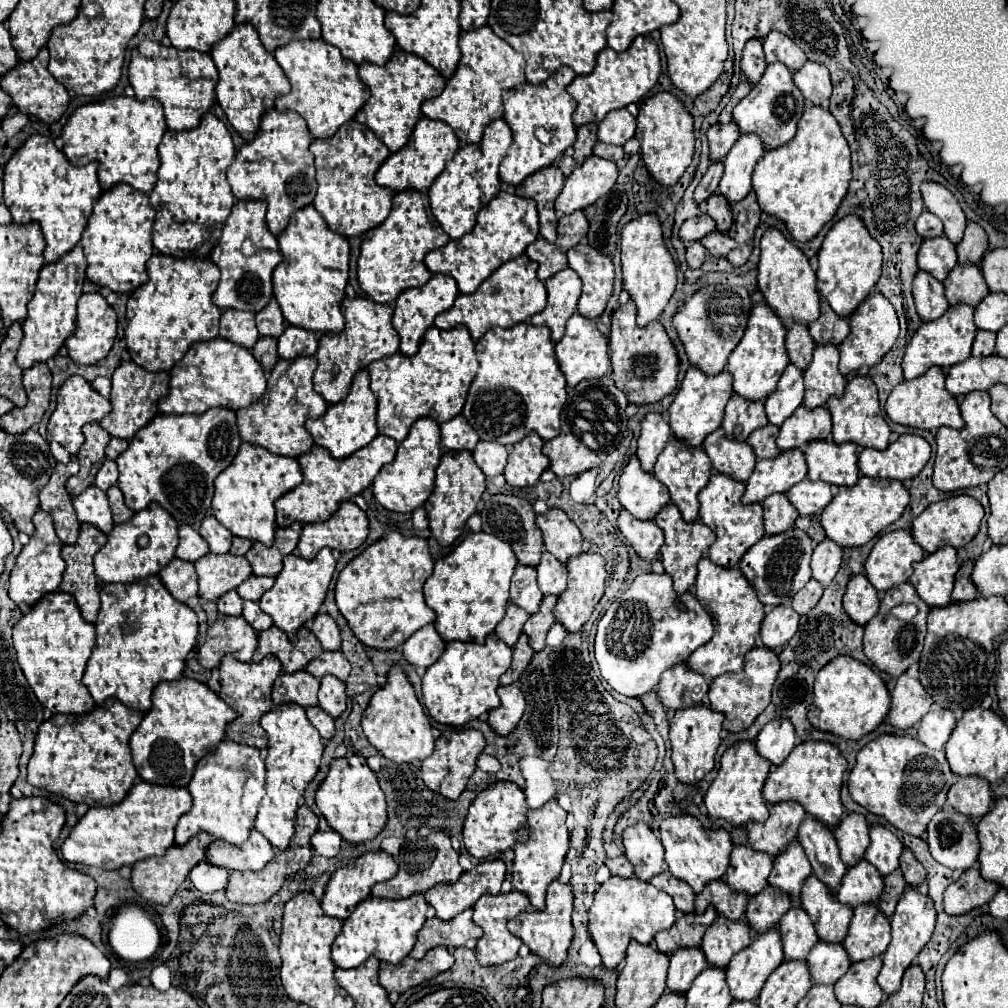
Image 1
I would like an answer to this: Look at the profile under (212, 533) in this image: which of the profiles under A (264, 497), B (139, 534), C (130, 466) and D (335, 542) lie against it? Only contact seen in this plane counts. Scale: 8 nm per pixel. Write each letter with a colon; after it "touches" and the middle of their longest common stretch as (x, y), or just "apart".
A: touches (222, 524)
B: apart
C: touches (201, 521)
D: apart

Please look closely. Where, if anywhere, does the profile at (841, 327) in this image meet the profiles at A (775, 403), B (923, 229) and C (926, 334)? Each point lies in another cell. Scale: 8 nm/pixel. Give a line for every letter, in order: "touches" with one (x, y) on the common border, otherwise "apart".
A: apart
B: apart
C: apart

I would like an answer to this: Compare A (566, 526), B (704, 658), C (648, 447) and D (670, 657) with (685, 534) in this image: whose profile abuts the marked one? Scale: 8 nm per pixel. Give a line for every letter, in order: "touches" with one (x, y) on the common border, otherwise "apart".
A: apart
B: touches (697, 570)
C: apart
D: touches (672, 581)

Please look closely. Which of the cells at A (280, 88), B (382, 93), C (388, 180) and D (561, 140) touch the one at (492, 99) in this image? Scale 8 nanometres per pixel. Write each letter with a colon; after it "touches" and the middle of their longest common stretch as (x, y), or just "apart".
A: apart
B: touches (432, 98)
C: touches (447, 125)
D: touches (506, 91)

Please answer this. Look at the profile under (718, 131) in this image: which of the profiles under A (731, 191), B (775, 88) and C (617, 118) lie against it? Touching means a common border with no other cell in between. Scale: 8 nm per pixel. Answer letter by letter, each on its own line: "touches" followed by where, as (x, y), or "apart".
A: touches (732, 147)
B: touches (737, 127)
C: apart

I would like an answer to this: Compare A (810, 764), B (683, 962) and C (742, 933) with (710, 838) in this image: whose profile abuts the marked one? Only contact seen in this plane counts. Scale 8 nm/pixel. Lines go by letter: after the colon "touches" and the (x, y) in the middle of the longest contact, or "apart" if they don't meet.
A: apart
B: apart
C: apart

